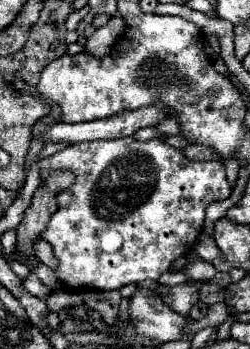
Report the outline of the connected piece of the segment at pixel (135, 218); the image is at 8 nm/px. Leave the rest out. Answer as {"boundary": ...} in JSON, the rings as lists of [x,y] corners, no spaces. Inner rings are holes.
{"boundary":[[[125,137],[121,141],[87,141],[85,145],[69,145],[41,161],[41,183],[53,169],[71,169],[77,177],[71,189],[57,195],[59,209],[53,213],[41,235],[53,247],[59,261],[59,269],[55,271],[59,281],[69,289],[113,291],[143,279],[157,281],[175,259],[193,249],[203,229],[207,205],[231,195],[221,161],[191,161],[181,149],[171,147],[163,139],[137,141],[133,137]],[[105,229],[119,235],[117,245],[103,245],[101,237]]]}

